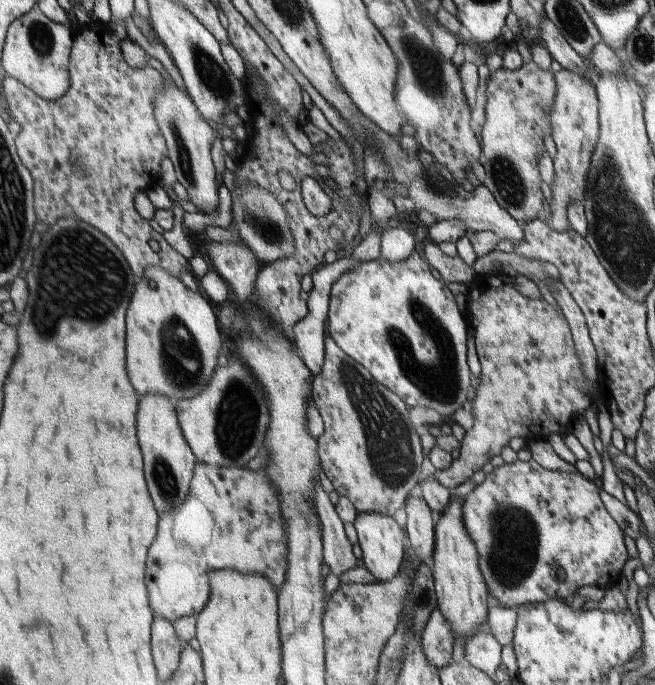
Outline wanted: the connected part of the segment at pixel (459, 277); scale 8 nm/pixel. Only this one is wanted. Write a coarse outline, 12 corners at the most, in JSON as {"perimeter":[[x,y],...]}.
{"perimeter":[[423,243],[425,258],[447,284],[472,282],[474,270],[460,255],[450,258],[436,243]]}

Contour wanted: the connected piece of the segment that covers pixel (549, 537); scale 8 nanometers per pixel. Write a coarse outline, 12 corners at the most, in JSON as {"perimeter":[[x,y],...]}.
{"perimeter":[[488,470],[463,502],[506,608],[615,585],[623,531],[579,472]]}

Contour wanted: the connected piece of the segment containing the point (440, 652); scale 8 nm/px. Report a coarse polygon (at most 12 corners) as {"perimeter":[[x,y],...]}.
{"perimeter":[[437,606],[420,635],[429,663],[452,660],[453,628]]}

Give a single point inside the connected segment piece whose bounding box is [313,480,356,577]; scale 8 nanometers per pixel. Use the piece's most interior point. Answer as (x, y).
(339, 556)

